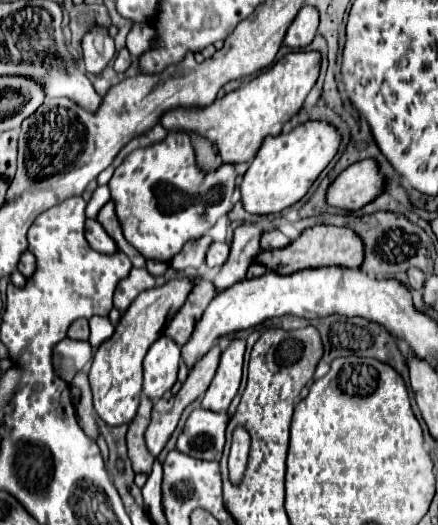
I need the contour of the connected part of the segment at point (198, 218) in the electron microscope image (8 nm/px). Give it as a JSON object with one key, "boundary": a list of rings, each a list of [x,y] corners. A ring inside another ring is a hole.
{"boundary":[[[167,134],[167,138],[159,144],[131,152],[129,158],[115,168],[109,188],[125,238],[145,258],[171,262],[185,242],[203,236],[231,210],[235,166],[221,166],[213,174],[201,174],[195,166],[189,136]]]}

